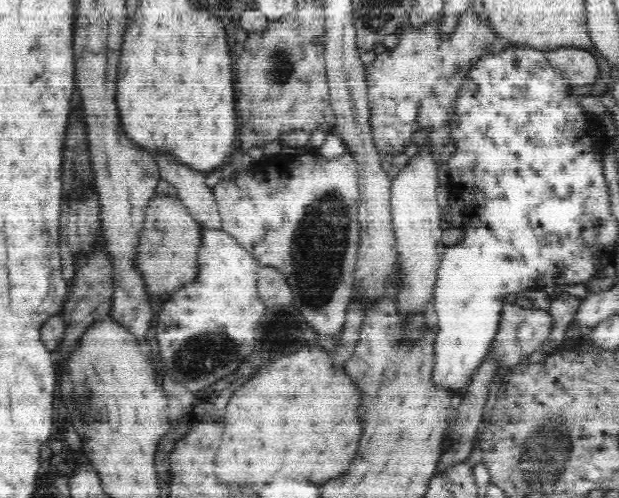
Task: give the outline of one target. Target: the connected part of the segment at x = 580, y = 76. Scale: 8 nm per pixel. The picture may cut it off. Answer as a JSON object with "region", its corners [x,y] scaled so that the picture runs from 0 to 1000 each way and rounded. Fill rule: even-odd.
{"region":[[[900,94],[882,100],[885,124],[911,145],[926,171],[953,171],[968,155],[968,135],[953,100],[932,94]]]}

